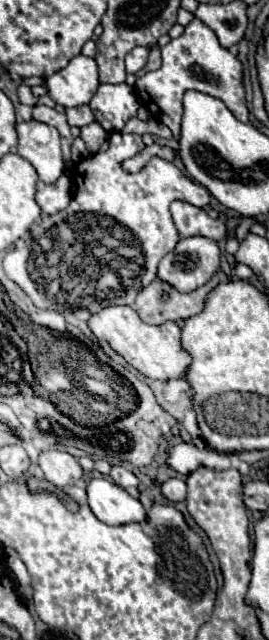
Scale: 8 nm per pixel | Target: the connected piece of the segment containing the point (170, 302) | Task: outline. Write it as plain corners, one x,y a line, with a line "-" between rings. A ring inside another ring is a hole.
219,270
205,286
197,288
195,292
181,294
173,286
169,286
167,282
161,282
157,278
137,294
133,308
137,310
141,320
147,324
163,324
169,320
173,320
173,322
187,320
187,318
199,314
205,308
205,300
209,296
209,292
217,284
227,282
227,280
229,278

